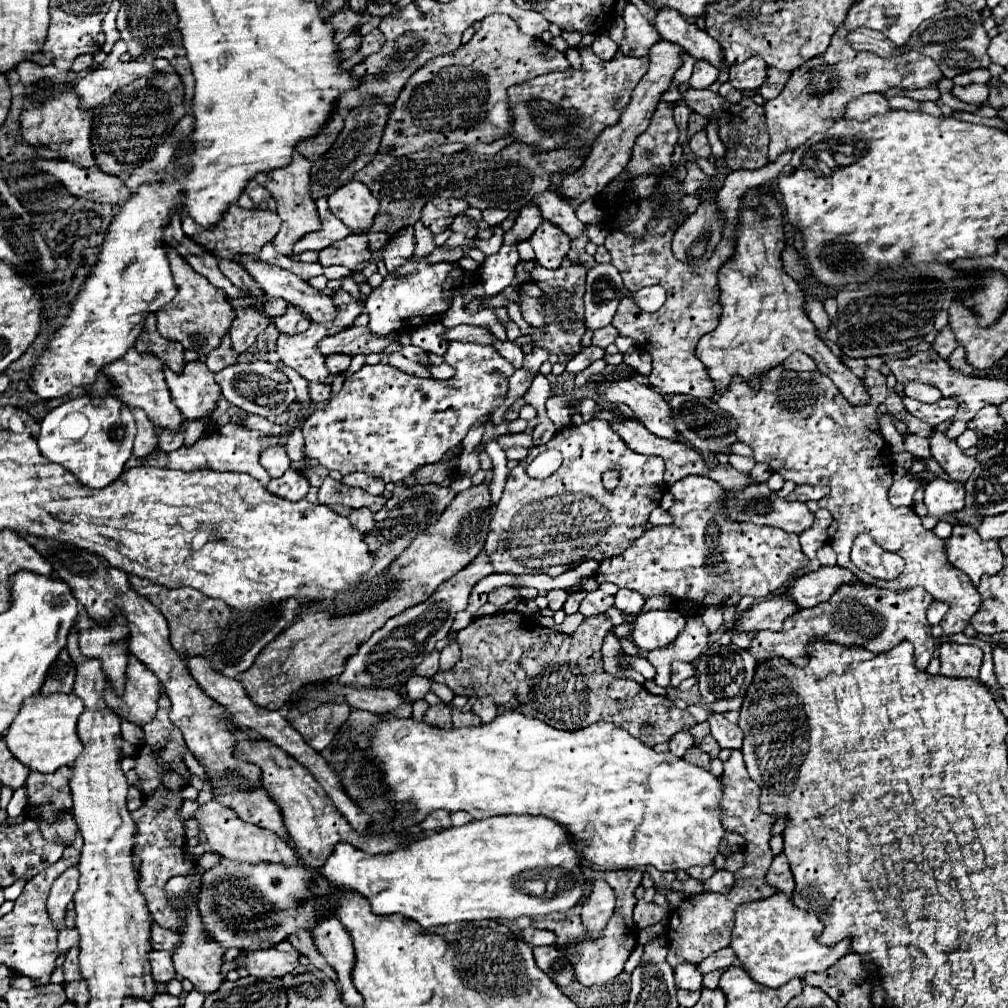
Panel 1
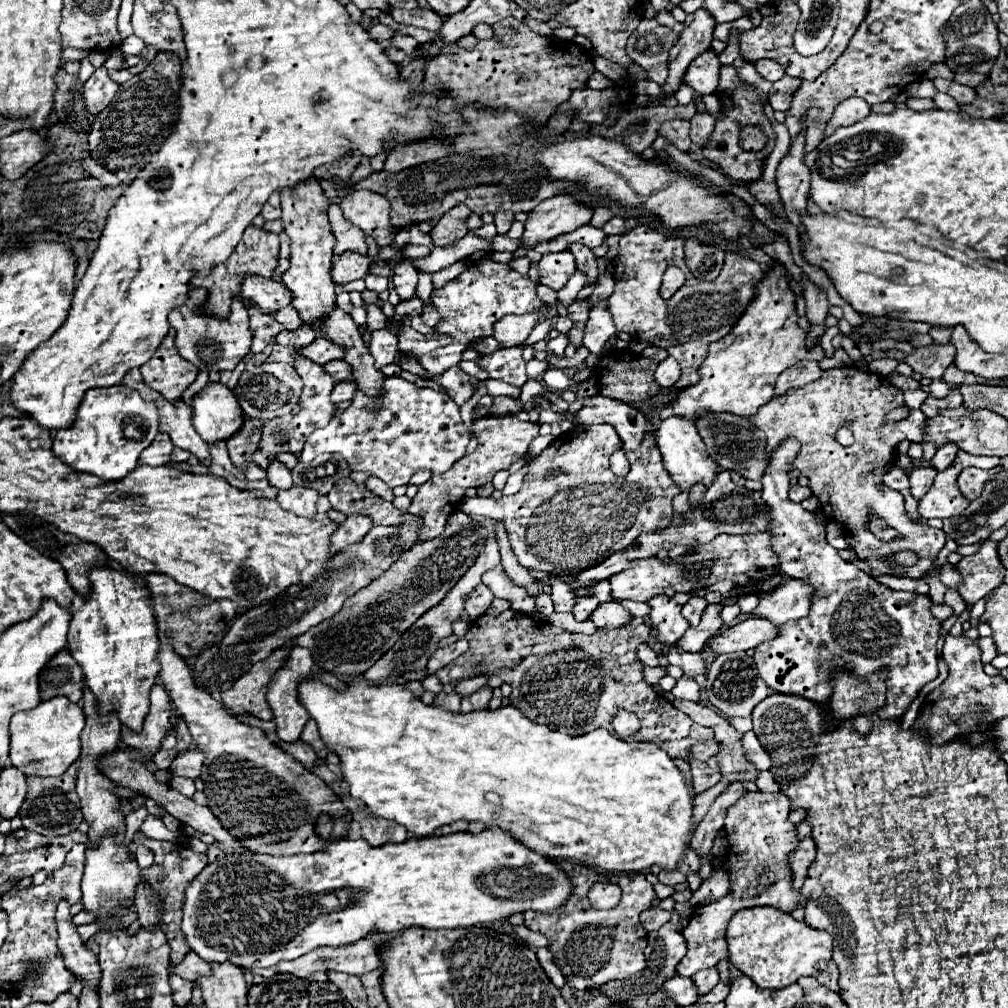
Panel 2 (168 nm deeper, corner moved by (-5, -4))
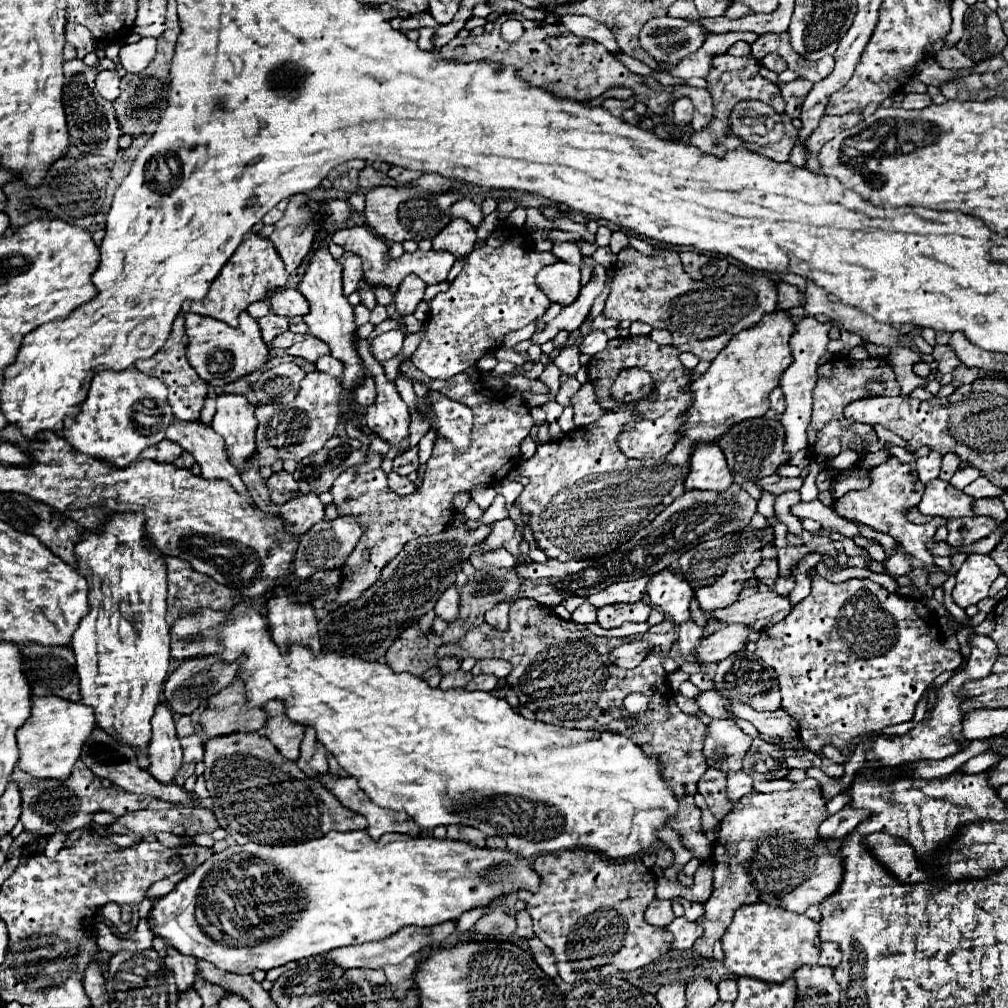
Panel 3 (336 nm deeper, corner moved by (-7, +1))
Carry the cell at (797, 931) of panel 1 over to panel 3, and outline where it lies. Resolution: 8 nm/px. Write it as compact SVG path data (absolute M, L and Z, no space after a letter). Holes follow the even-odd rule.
M750 903L736 909L732 923L722 935L724 965L738 977L754 977L768 983L782 983L802 965L816 965L820 949L814 945L818 937L816 921L806 915L790 913L768 903Z

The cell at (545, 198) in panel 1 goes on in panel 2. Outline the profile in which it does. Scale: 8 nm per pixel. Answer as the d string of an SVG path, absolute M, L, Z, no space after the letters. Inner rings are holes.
M572 244L572 246L570 246L570 252L572 252L574 258L576 258L578 270L586 276L584 286L596 284L596 280L598 280L598 262L596 262L596 256L592 254L592 250L586 248L584 244Z

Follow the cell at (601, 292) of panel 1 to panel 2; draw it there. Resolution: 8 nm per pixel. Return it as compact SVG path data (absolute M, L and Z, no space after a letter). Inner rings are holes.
M600 302L596 308L590 310L590 318L586 324L586 334L582 344L592 352L592 354L602 354L602 348L610 336L616 334L612 316L606 308L608 302Z

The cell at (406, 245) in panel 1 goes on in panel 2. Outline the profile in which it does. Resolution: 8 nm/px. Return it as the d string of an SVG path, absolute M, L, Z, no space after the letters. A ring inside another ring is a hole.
M410 260L396 264L394 276L392 276L392 286L398 292L400 300L412 300L412 296L416 294L416 286L418 286L418 272Z

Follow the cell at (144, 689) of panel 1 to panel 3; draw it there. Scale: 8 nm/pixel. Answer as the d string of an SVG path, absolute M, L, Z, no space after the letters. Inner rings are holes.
M158 703L152 717L152 739L146 747L146 753L150 759L148 773L158 781L172 781L174 773L182 765L182 747L166 703Z

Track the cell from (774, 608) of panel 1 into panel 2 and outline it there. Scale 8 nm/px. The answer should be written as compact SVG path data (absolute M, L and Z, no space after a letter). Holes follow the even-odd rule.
M742 618L734 626L720 632L716 638L710 640L710 648L716 656L730 654L730 652L744 652L748 648L756 648L764 640L770 640L778 634L778 628L770 620L762 618Z

